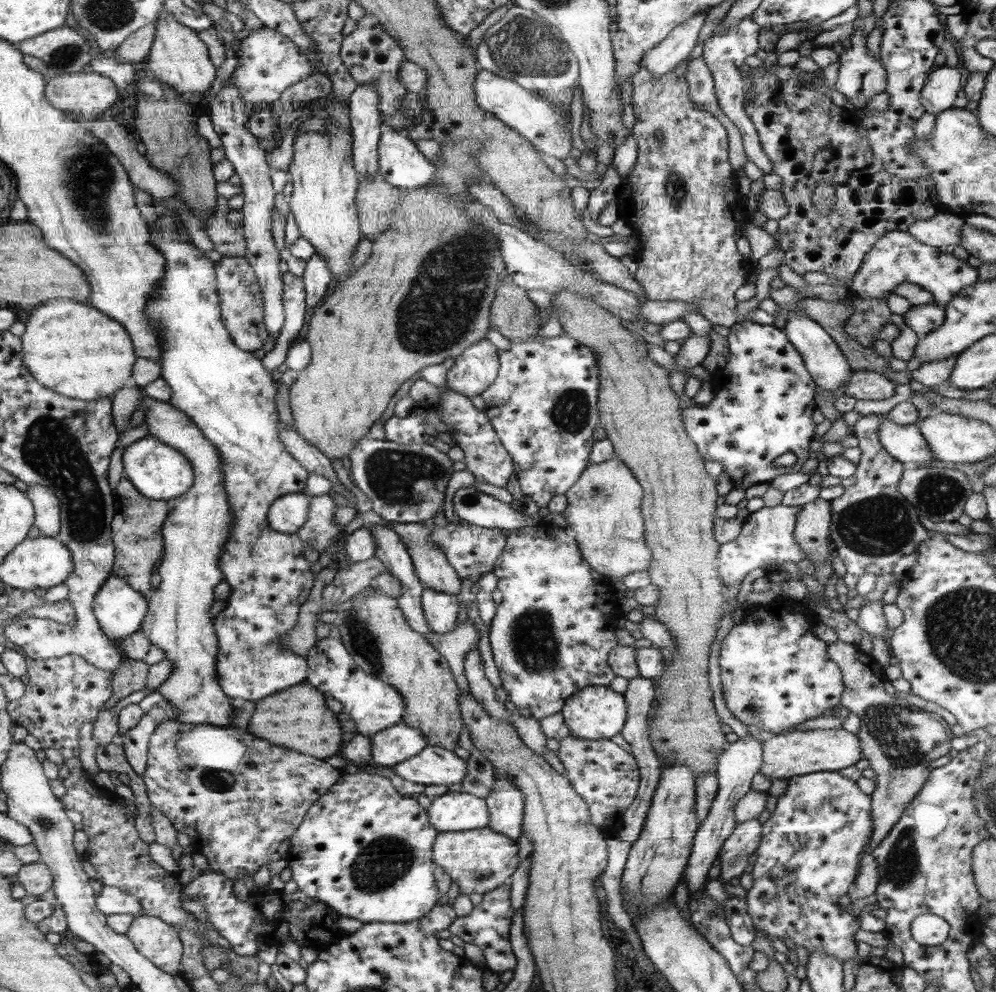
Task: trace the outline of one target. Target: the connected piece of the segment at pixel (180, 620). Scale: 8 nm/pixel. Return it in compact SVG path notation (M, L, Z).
M143 392L140 409L146 410L144 419L148 426L148 435L159 438L175 449L182 451L195 468L195 482L193 488L186 495L167 501L168 517L162 526L164 549L161 565L157 574L162 578L160 585L153 589L148 597L148 612L141 632L146 636L151 645L160 648L166 653L166 658L173 664L173 671L166 676L164 684L157 691L164 695L165 701L172 703L177 708L177 720L183 723L207 724L212 726L228 727L231 724L233 713L233 699L224 694L218 684L217 654L218 636L214 631L213 618L210 608L214 604L214 589L218 583L223 582L222 570L218 567L218 560L223 555L226 542L230 538L230 530L234 526L233 508L230 507L229 496L226 495L221 471L221 455L206 440L202 431L177 407L169 402L156 400L146 396Z

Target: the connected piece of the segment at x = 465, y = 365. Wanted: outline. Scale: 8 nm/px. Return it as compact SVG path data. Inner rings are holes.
M484 338L455 358L455 365L447 372L448 388L467 397L478 396L494 382L495 376L499 373L498 369L499 349L489 339Z

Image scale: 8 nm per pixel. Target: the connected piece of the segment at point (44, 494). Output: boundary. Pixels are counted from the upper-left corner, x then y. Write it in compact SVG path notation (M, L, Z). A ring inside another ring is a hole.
M30 484L26 495L37 508L36 528L40 535L56 537L61 533L63 520L61 518L61 498L49 486Z

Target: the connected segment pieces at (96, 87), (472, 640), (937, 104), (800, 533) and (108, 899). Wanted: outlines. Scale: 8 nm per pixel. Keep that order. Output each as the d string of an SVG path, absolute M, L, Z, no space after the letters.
M90 69L84 73L58 74L56 76L51 73L45 81L46 98L55 107L74 113L76 118L83 122L107 117L112 106L116 104L118 99L121 99L117 86L114 86L114 82L110 78Z
M467 618L466 623L457 623L457 628L450 633L422 636L448 661L448 667L457 687L462 692L469 692L469 684L464 672L464 657L472 650L478 650L480 637L474 623Z
M935 67L920 93L920 102L924 110L937 115L954 107L958 92L963 90L965 76L961 67Z
M818 498L800 508L794 526L794 540L814 565L815 572L812 576L823 587L830 582L832 574L836 574L830 554L831 550L836 550L830 539L831 518L830 501Z
M103 885L98 899L95 899L95 905L106 916L109 914L131 914L137 917L142 910L137 896L132 896L114 886L106 885Z

